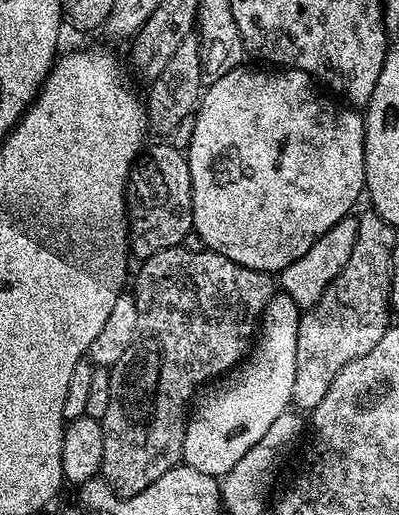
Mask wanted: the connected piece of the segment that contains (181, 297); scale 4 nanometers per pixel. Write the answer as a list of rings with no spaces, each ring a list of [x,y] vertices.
[[[183,244],[168,248],[164,252],[156,252],[156,256],[145,259],[139,265],[142,267],[138,270],[138,290],[136,289],[134,294],[134,303],[138,309],[136,332],[134,333],[132,344],[128,344],[128,352],[124,352],[124,356],[120,356],[118,365],[113,367],[110,375],[111,395],[108,400],[108,412],[104,412],[104,416],[100,419],[102,431],[104,432],[104,460],[102,461],[100,474],[119,498],[128,498],[144,492],[150,484],[156,483],[160,476],[164,476],[170,469],[179,465],[182,459],[182,445],[184,444],[188,411],[191,409],[192,399],[195,397],[196,391],[211,380],[217,380],[223,374],[233,370],[250,353],[250,347],[260,325],[262,311],[265,310],[268,295],[271,293],[271,275],[269,273],[236,264],[232,260],[228,260],[228,256],[218,254],[215,250],[207,250],[205,248],[189,250],[188,247],[189,245]]]

